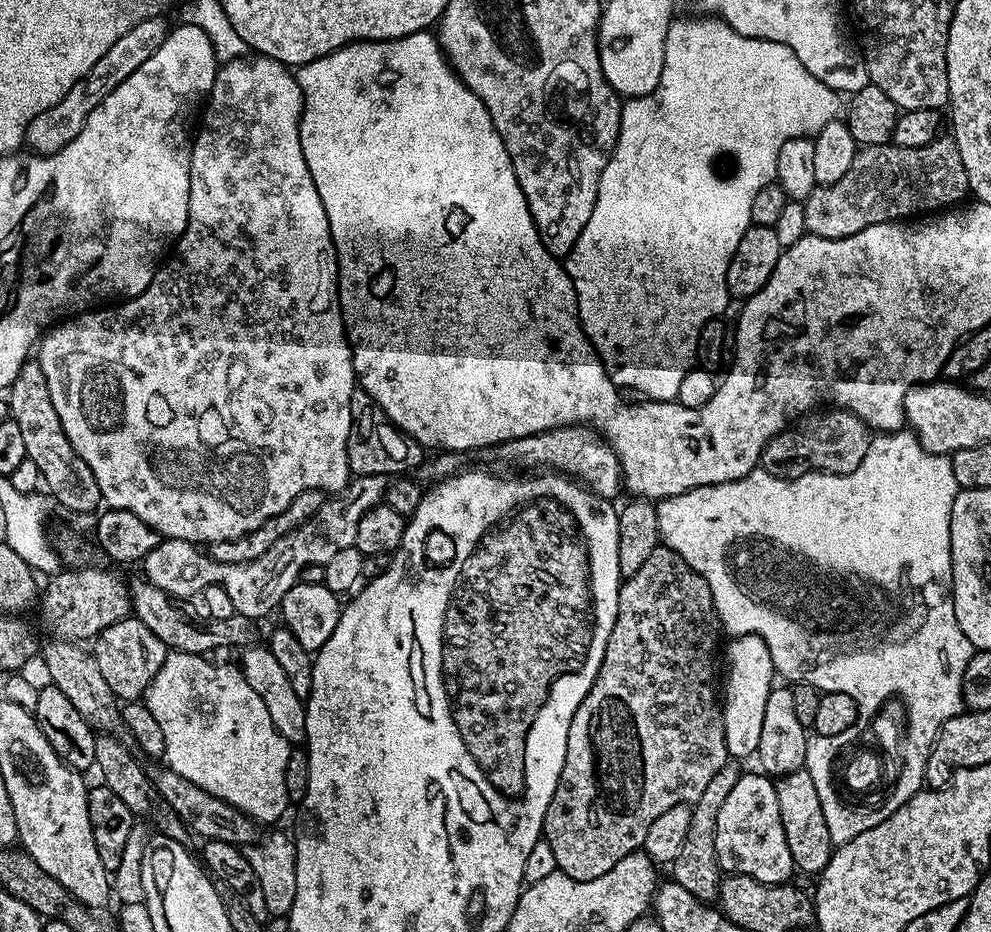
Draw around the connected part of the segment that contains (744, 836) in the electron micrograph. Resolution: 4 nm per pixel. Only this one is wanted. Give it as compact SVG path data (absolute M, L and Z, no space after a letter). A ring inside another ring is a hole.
M745 771L734 782L734 790L730 790L718 813L718 830L714 834L716 857L725 873L749 876L767 884L783 884L793 879L794 865L790 846L786 846L786 830L782 830L778 794L767 775L756 772Z

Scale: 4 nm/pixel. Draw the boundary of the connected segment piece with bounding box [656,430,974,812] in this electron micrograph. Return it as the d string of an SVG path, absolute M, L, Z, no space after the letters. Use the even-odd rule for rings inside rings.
M901 430L887 434L873 435L870 450L866 450L866 458L858 465L858 470L850 474L826 474L811 472L805 476L795 476L793 480L783 480L763 470L757 470L744 476L741 480L728 480L724 484L711 484L683 492L677 496L667 496L656 504L658 514L658 530L663 547L677 552L710 586L710 594L714 598L716 615L720 617L723 631L729 637L757 636L766 642L770 650L770 658L774 662L776 672L787 668L820 668L820 660L828 664L828 668L840 668L840 660L848 656L848 668L864 668L868 672L868 680L864 680L864 688L884 688L884 692L892 695L892 688L900 688L899 699L912 708L912 728L916 728L916 756L912 756L912 788L903 788L896 792L890 802L890 812L898 810L908 801L908 792L921 791L925 783L924 767L928 761L930 746L936 740L940 727L950 718L965 711L962 698L962 678L966 674L966 666L974 655L974 649L966 634L962 634L962 626L958 626L958 618L954 614L952 601L952 551L950 550L950 514L954 506L954 498L958 489L954 482L954 470L949 457L930 454L918 442L911 431ZM872 672L892 672L892 676L876 676L872 680Z

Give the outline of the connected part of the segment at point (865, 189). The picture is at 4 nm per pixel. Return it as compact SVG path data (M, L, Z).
M941 134L926 146L917 148L898 148L888 144L864 146L857 151L845 176L833 184L819 185L802 201L806 210L806 233L809 236L846 238L866 230L866 226L904 222L947 210L959 205L968 195L966 166L962 166L962 154L958 154L958 146L951 135Z

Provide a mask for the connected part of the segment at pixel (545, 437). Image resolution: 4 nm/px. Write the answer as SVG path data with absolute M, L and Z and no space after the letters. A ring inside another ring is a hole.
M588 426L555 428L517 440L497 444L494 455L508 464L517 464L520 470L551 470L561 473L601 496L603 500L615 501L622 492L624 475L618 458L608 441L599 432Z

